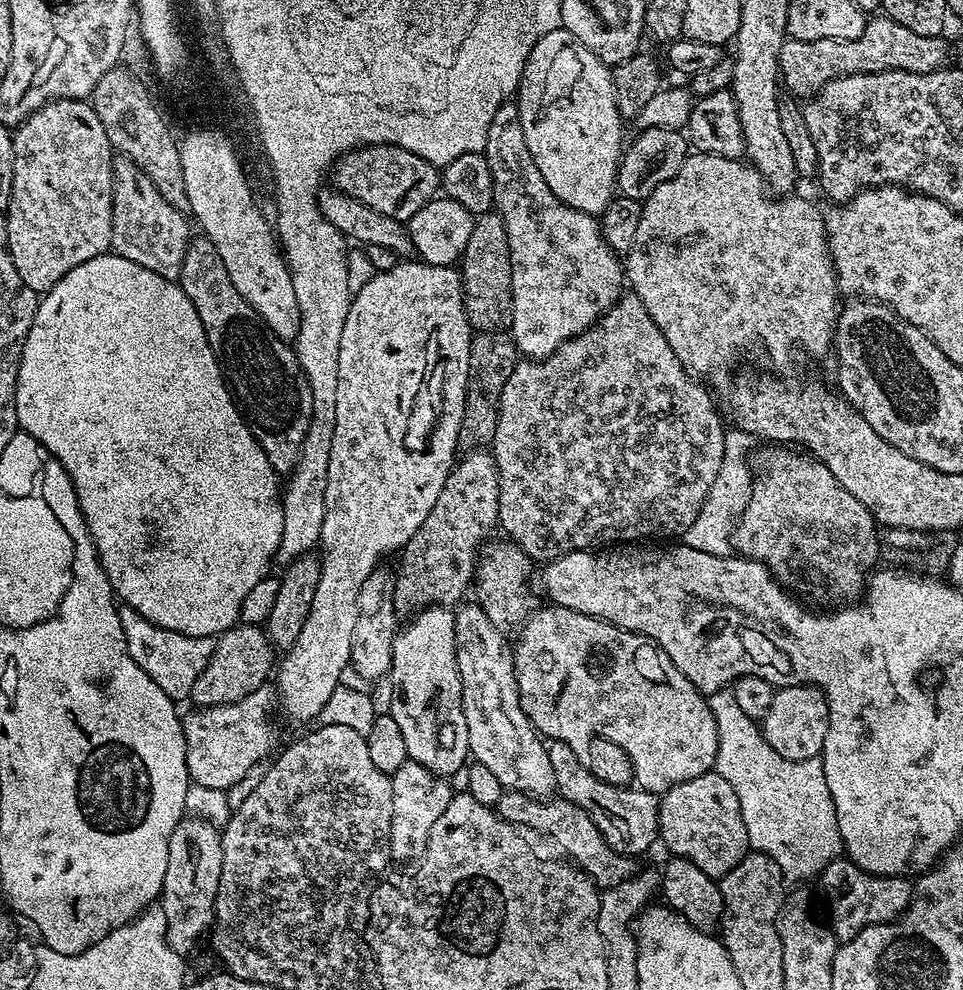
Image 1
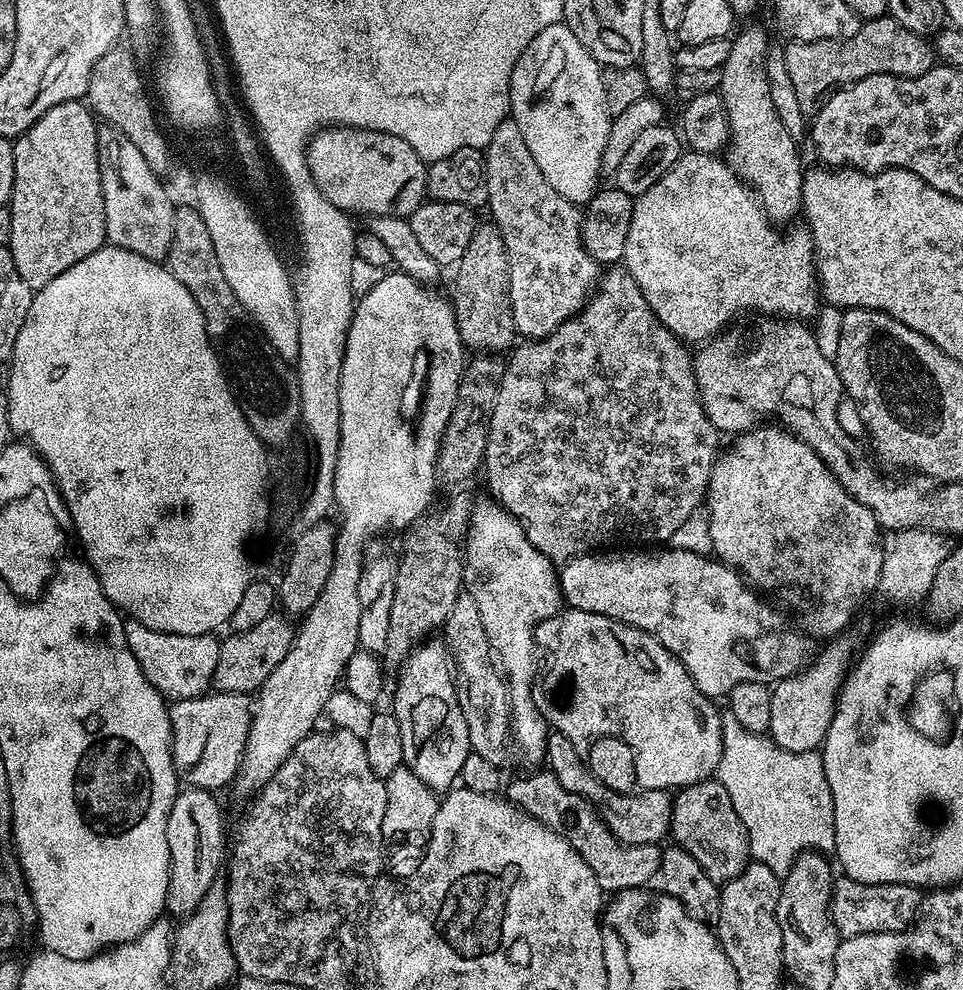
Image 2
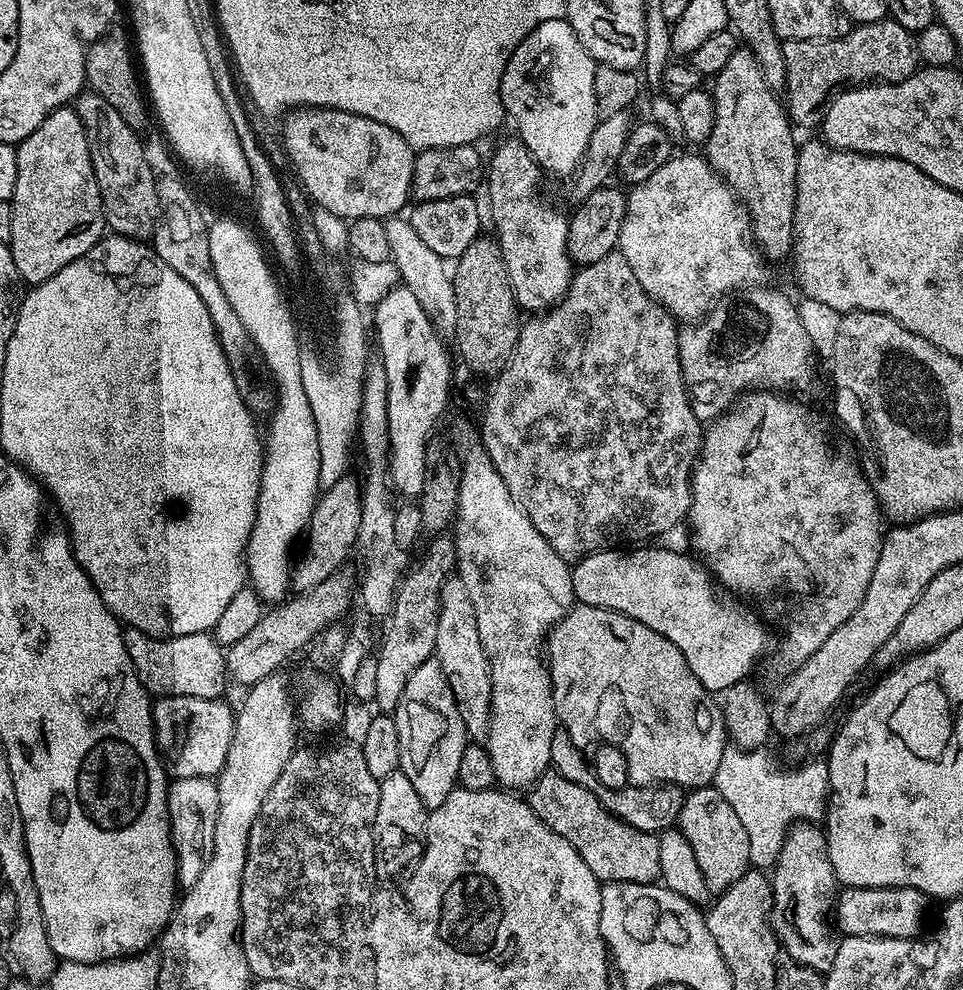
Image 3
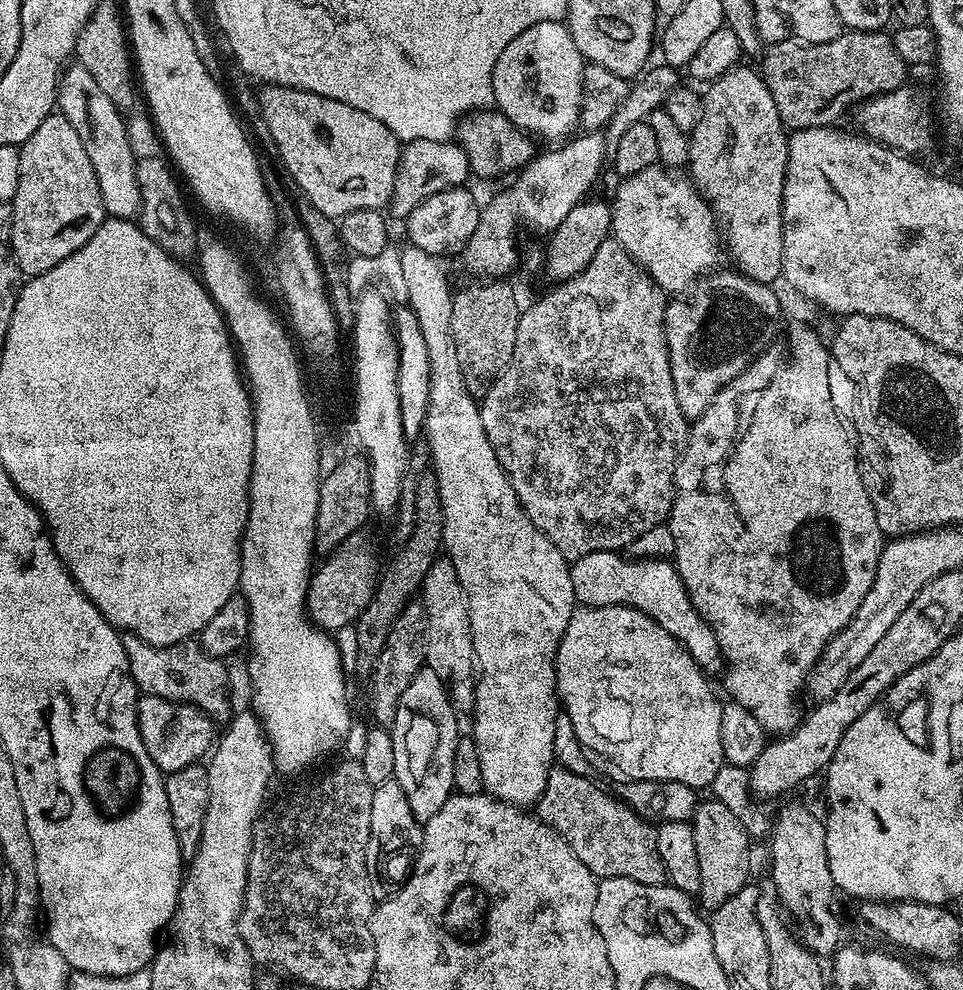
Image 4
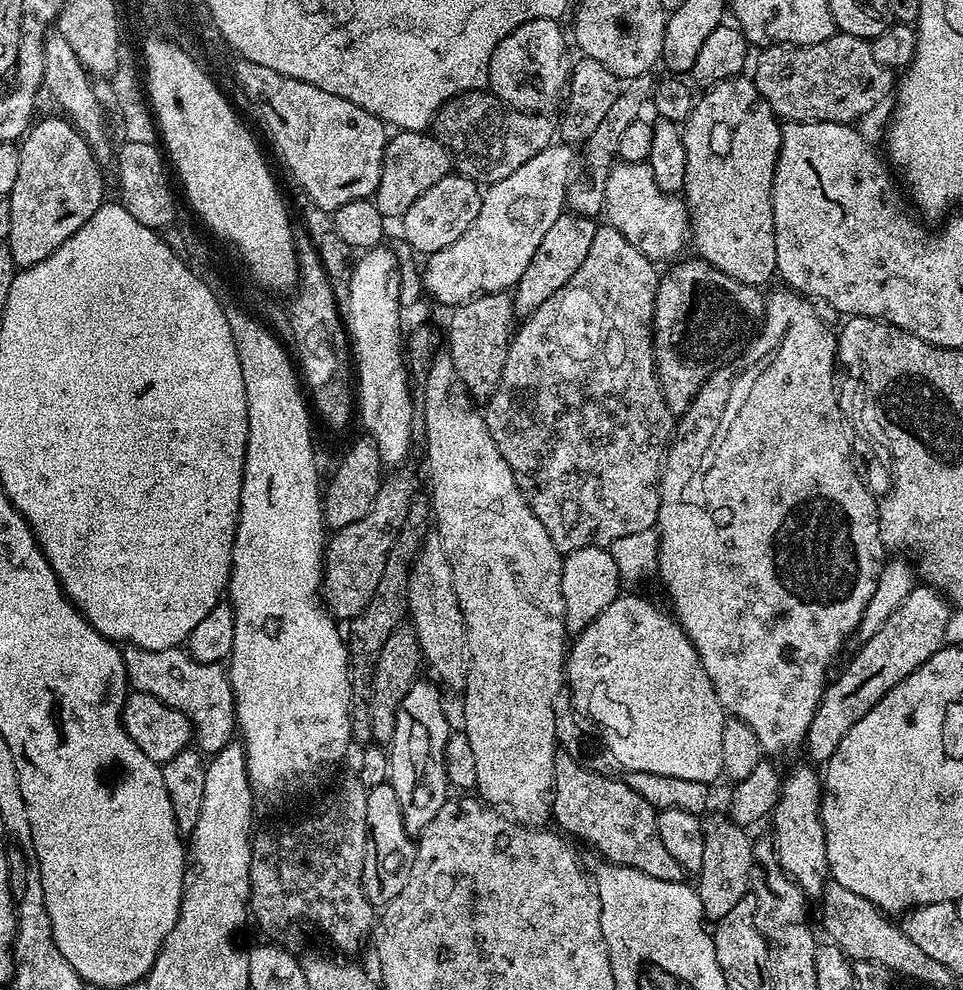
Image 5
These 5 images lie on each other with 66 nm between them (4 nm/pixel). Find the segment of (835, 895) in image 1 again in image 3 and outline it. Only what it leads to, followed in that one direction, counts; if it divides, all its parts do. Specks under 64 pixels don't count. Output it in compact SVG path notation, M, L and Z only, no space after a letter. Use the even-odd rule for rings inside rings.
M849 888L836 897L834 924L844 936L881 936L914 940L925 931L929 897L913 888Z

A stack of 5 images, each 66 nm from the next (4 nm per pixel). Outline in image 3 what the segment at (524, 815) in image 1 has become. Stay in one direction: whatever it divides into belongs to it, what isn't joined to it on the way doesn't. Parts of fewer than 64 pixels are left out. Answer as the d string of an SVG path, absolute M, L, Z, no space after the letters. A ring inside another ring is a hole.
M549 770L532 785L530 803L534 814L538 814L538 818L554 830L554 834L562 834L562 838L566 838L566 842L582 854L582 862L586 862L586 866L590 866L590 870L594 870L596 877L604 884L652 884L659 881L659 835L634 830L634 826L622 822L613 812L607 812L589 788L571 784L554 770Z

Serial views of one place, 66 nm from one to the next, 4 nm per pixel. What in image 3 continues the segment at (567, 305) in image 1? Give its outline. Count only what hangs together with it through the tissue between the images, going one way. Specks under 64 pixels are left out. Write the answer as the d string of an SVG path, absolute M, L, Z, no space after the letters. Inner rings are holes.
M518 138L504 140L492 152L492 160L486 164L486 192L488 188L488 208L492 211L492 224L496 227L495 239L501 250L510 284L519 307L528 314L543 314L560 302L572 284L574 265L568 257L568 216L560 213L546 197L540 193L542 169L536 163L530 150Z

